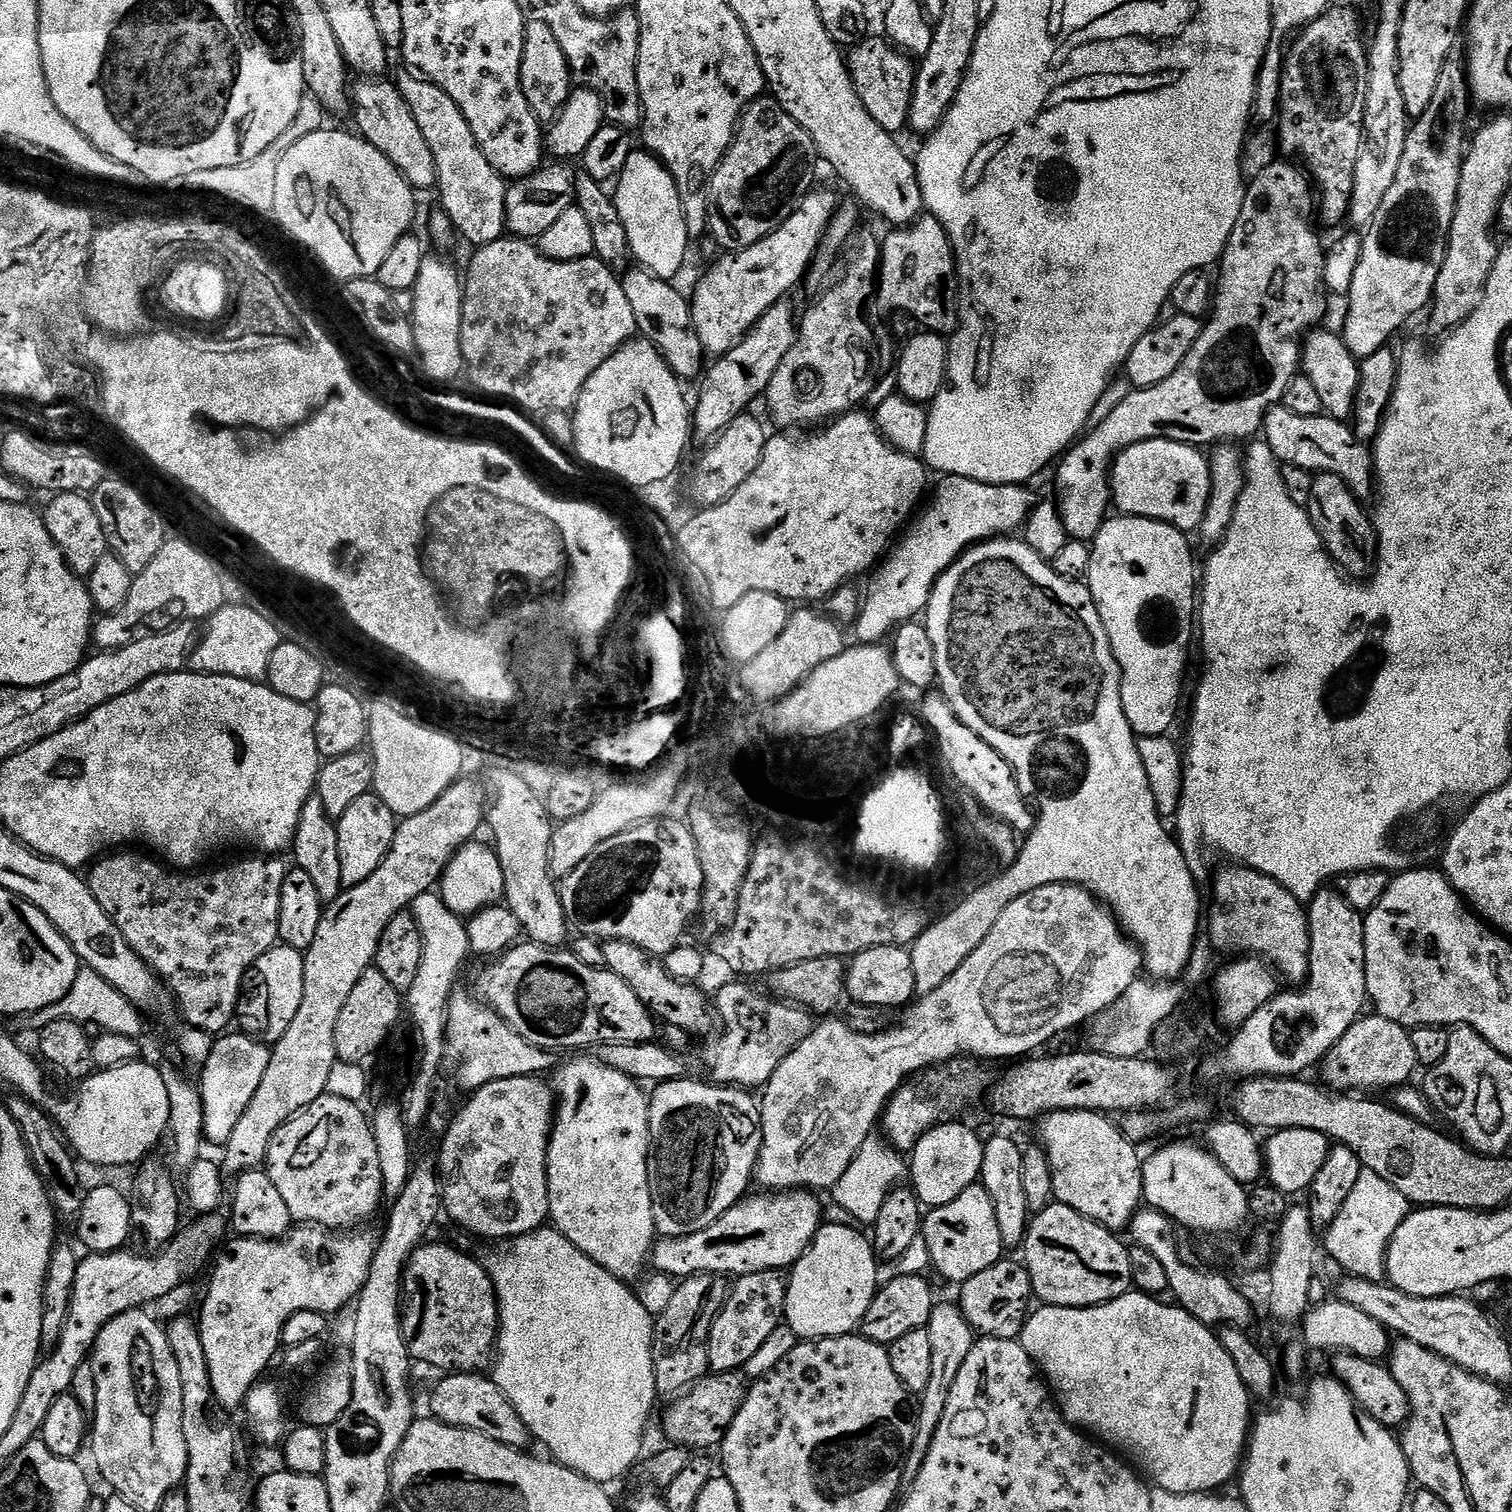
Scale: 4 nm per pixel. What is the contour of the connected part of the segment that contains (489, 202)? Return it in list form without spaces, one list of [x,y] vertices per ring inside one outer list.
[[[404,70],[400,77],[395,77],[394,83],[406,106],[410,106],[410,114],[414,114],[414,122],[418,122],[418,130],[422,130],[434,154],[438,168],[439,207],[450,218],[457,233],[463,239],[465,236],[472,246],[505,239],[508,184],[498,170],[486,162],[486,154],[482,154],[478,138],[474,138],[474,130],[470,130],[470,122],[466,122],[466,114],[462,114],[458,102],[454,102],[446,90],[411,70]]]

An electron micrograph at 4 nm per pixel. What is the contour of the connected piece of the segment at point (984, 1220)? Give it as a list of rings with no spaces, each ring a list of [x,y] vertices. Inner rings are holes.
[[[983,1184],[970,1185],[954,1198],[954,1202],[933,1208],[923,1217],[922,1247],[930,1254],[931,1267],[937,1268],[946,1279],[953,1280],[956,1286],[1001,1260],[1006,1249],[998,1230],[998,1218],[994,1218],[994,1202],[990,1202],[990,1194],[986,1194]]]

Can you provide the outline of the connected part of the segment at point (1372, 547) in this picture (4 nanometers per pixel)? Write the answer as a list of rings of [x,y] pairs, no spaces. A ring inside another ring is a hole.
[[[1329,472],[1319,473],[1314,479],[1314,490],[1310,490],[1310,502],[1307,506],[1308,517],[1324,543],[1324,549],[1332,556],[1336,567],[1352,578],[1371,577],[1376,567],[1376,526],[1371,515],[1364,513],[1365,505],[1357,500],[1356,495],[1348,488],[1348,483]]]

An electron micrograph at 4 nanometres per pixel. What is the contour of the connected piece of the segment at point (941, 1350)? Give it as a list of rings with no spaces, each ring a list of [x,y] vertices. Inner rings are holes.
[[[937,1302],[930,1314],[927,1329],[931,1347],[930,1383],[918,1396],[916,1437],[904,1463],[903,1483],[908,1486],[912,1485],[914,1478],[918,1478],[918,1470],[922,1470],[922,1462],[926,1462],[930,1442],[938,1430],[938,1422],[942,1422],[942,1410],[946,1410],[946,1401],[950,1399],[950,1389],[958,1378],[958,1370],[962,1370],[962,1362],[966,1362],[966,1354],[970,1354],[970,1350],[976,1345],[978,1339],[978,1334],[970,1326],[970,1322],[966,1322],[960,1305],[956,1302],[952,1304]]]

